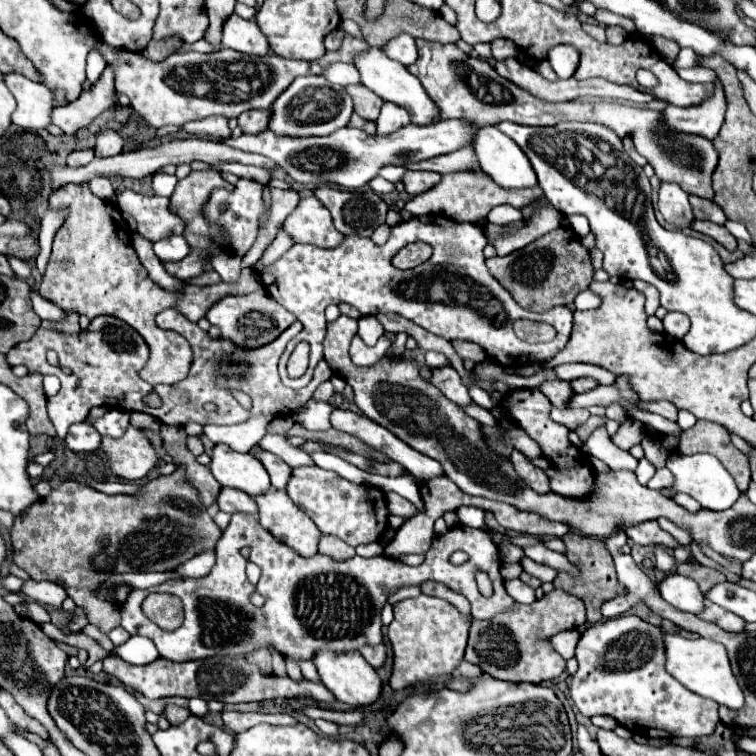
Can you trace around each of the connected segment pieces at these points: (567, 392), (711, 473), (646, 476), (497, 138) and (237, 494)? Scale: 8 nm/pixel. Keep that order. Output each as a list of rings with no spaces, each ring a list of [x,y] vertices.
[[[548,381],[538,387],[554,407],[568,407],[568,397],[574,397],[570,383],[566,381]]]
[[[670,453],[666,467],[674,473],[674,485],[670,489],[672,491],[682,491],[688,493],[690,497],[694,497],[704,509],[712,509],[712,511],[722,511],[734,505],[734,501],[740,497],[740,491],[732,479],[732,475],[724,469],[724,465],[712,457],[706,455],[704,457],[686,457],[680,453]]]
[[[644,457],[644,459],[640,459],[638,461],[638,467],[636,467],[636,477],[638,477],[638,481],[642,483],[642,485],[646,485],[650,479],[652,479],[655,473],[655,467]]]
[[[484,127],[474,139],[474,149],[484,173],[504,189],[536,187],[536,173],[524,151],[494,127]]]
[[[222,487],[220,495],[218,495],[218,505],[220,511],[224,513],[248,513],[250,517],[256,517],[256,501],[252,497],[248,497],[246,493],[242,493],[240,489],[230,489],[230,487]]]

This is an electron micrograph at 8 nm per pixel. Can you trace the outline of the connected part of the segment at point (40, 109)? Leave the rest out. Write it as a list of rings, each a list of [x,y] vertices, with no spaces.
[[[16,73],[4,75],[4,81],[18,103],[12,121],[30,131],[48,129],[48,125],[52,125],[52,111],[56,103],[64,101],[64,93],[56,93],[56,89],[48,89],[46,85],[34,83]]]

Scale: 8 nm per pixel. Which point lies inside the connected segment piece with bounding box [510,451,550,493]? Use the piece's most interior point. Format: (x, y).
(534, 476)

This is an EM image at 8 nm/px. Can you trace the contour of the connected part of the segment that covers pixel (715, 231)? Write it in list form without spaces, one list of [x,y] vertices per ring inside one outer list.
[[[694,221],[692,229],[698,233],[704,233],[712,239],[716,239],[720,245],[724,245],[728,251],[736,251],[736,239],[732,233],[728,233],[728,229],[724,225],[716,225],[712,221]]]

